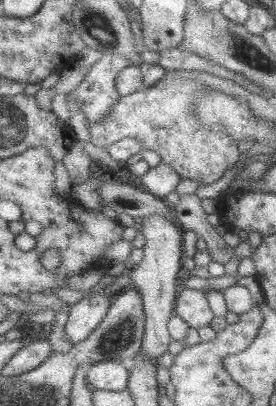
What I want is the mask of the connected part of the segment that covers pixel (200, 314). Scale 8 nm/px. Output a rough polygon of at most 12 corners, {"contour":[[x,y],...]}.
{"contour":[[182,287],[177,315],[198,330],[217,319],[205,290]]}

